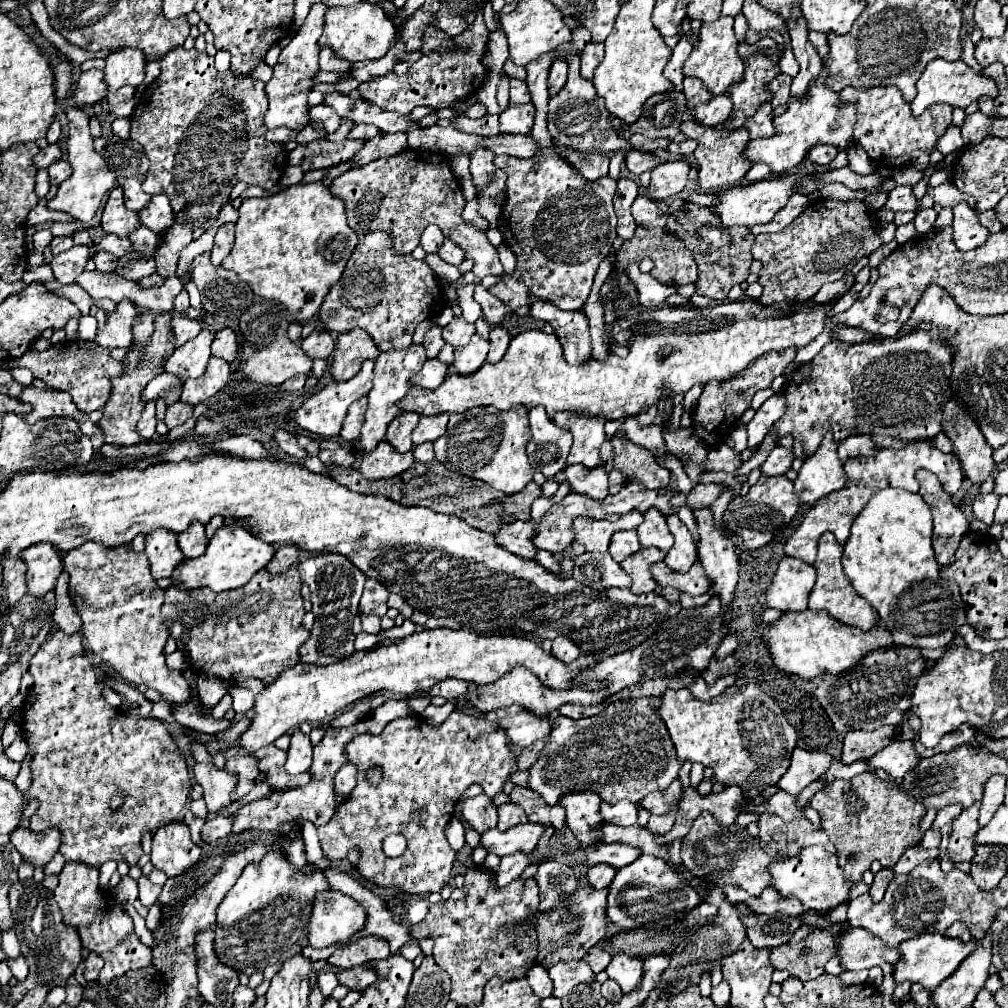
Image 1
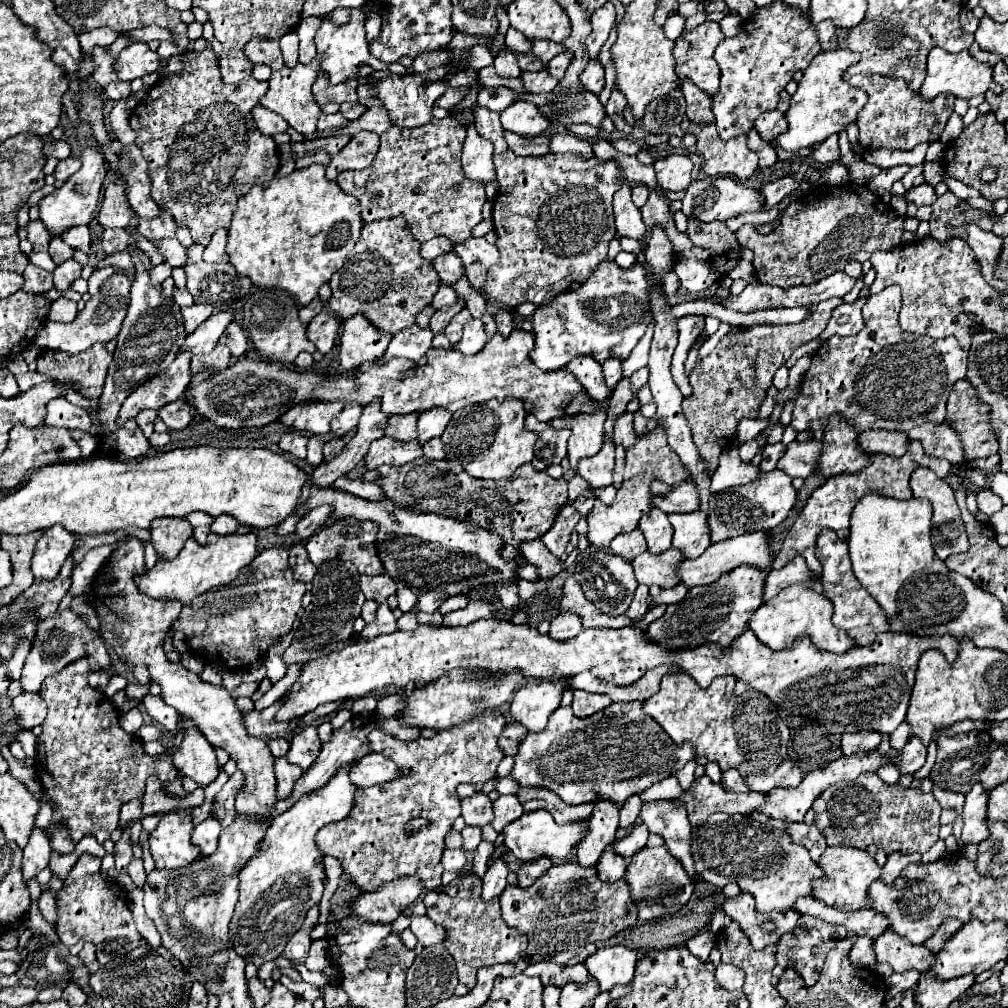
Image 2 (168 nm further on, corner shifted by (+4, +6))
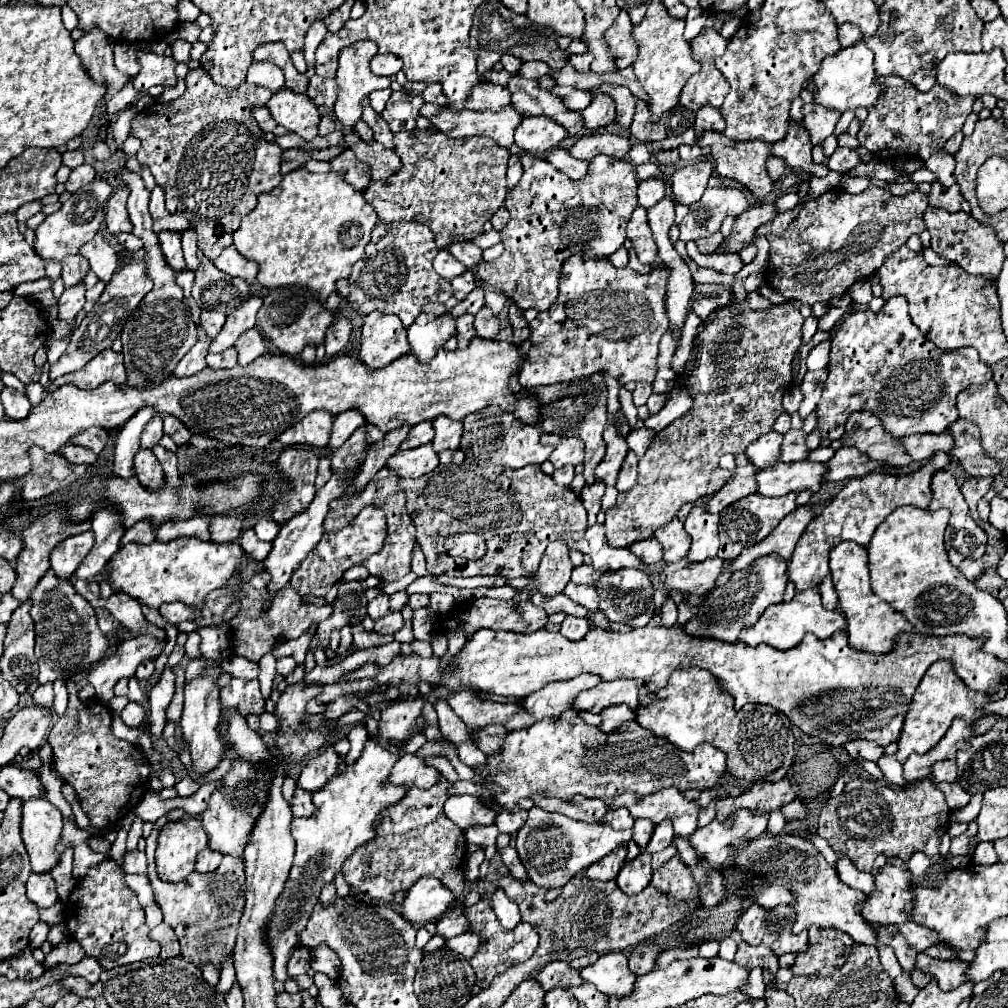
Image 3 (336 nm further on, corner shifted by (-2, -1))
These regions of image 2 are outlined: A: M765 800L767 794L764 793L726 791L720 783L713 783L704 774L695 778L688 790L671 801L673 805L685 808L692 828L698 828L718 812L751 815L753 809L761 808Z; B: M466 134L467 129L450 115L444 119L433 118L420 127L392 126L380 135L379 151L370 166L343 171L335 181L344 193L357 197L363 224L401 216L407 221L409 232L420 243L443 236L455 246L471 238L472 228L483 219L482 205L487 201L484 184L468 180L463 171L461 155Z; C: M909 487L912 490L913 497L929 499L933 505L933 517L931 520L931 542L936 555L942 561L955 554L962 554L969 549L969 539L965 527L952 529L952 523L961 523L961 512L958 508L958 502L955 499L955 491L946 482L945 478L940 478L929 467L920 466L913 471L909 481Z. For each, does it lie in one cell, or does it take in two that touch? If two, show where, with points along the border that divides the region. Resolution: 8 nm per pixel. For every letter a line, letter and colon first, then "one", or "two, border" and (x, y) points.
A: one
B: one
C: one

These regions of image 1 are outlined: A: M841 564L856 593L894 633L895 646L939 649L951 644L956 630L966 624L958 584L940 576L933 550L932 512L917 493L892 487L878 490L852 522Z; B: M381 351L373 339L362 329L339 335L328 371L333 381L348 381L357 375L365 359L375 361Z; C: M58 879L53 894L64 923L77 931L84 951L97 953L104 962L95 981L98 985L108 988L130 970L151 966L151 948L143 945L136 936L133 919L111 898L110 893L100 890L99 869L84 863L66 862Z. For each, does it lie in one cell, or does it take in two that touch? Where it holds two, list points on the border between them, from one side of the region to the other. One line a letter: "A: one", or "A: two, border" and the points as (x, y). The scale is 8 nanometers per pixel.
A: one
B: one
C: one

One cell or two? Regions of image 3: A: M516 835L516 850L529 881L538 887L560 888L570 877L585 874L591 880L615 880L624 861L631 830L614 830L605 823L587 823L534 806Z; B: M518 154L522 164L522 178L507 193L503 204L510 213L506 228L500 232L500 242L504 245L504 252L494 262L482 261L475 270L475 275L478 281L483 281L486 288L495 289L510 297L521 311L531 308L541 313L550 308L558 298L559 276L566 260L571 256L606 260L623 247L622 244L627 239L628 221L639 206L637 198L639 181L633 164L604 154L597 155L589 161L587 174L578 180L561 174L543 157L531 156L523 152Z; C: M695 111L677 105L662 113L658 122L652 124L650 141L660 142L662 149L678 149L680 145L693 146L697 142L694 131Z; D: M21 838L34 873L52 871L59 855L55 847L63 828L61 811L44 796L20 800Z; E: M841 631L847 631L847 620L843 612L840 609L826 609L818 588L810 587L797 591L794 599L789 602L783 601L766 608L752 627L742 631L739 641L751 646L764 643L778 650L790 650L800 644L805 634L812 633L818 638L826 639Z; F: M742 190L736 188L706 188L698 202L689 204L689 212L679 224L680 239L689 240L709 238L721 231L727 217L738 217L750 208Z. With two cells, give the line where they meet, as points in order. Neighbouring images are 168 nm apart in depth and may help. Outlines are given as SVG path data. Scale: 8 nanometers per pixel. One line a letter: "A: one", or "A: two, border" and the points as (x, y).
A: two, border (626, 847), (616, 847), (600, 859), (594, 861), (584, 873)
B: one
C: one
D: one
E: one
F: one

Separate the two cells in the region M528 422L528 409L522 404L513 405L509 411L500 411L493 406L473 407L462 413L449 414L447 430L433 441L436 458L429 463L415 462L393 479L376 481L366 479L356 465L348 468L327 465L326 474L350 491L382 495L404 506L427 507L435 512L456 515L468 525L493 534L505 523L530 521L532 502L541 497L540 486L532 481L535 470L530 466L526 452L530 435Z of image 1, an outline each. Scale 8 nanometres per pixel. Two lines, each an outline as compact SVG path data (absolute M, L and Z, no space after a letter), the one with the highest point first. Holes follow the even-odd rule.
M522 404L513 405L509 411L480 406L462 413L449 414L447 430L442 437L433 441L435 459L449 471L479 479L507 495L516 494L532 482L535 472L526 452L530 435L528 422L528 409Z
M437 459L429 463L415 462L407 471L402 471L393 479L371 481L358 471L356 465L348 468L334 464L327 465L326 474L350 491L367 495L382 495L404 506L427 507L435 512L456 515L468 525L491 534L498 531L505 523L517 520L530 521L532 502L541 497L540 486L535 481L527 483L524 490L507 495L503 491L489 487L479 479L471 479L471 477L464 477L464 475L449 471Z

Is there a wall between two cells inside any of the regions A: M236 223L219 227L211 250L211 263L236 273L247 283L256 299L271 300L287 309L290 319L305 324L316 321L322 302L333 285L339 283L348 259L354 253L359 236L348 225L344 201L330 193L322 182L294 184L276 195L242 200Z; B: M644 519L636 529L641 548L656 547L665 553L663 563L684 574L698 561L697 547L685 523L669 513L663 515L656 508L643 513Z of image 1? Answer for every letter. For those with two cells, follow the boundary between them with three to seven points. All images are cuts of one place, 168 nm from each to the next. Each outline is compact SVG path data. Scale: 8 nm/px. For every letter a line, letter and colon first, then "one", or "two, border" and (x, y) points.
A: two, border (235, 224), (233, 245), (221, 261), (221, 264)
B: two, border (666, 516), (665, 521), (673, 542), (665, 553)

